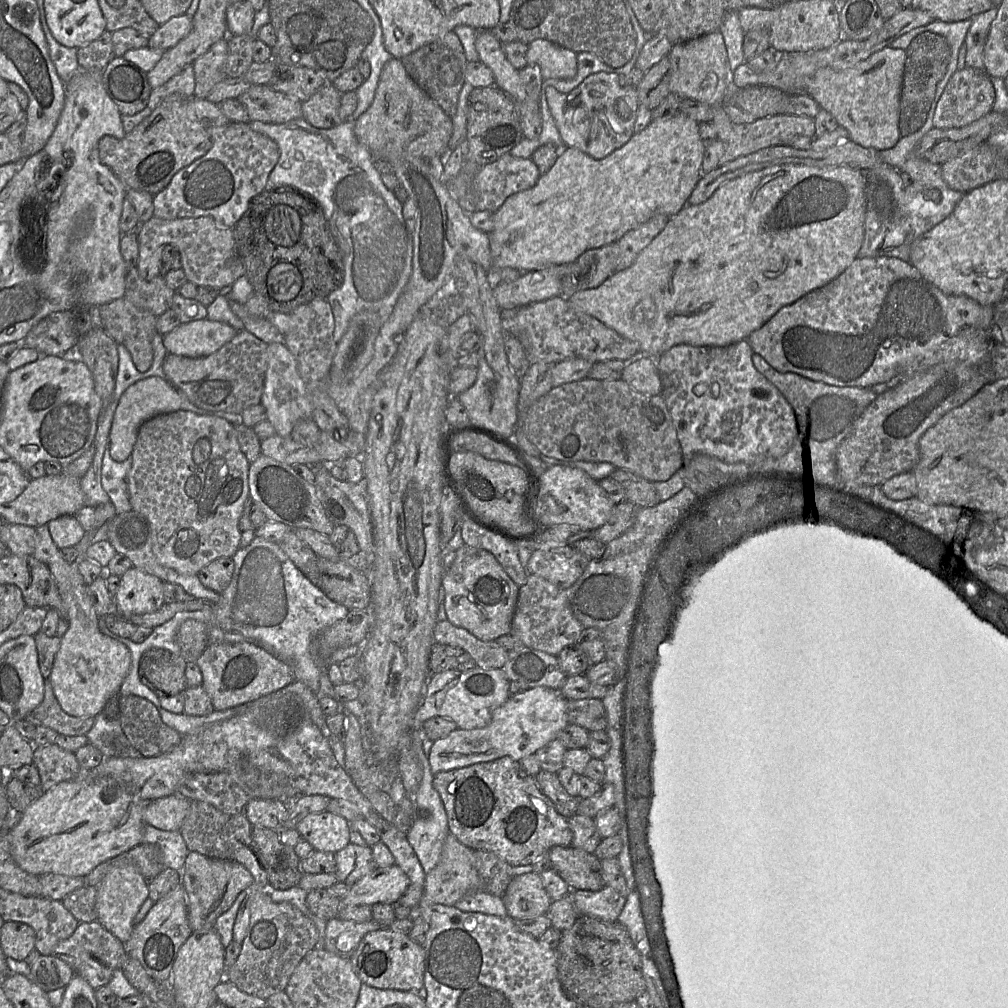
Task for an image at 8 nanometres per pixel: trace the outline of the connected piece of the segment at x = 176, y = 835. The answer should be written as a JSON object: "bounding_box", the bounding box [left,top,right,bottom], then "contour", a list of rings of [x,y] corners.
{"bounding_box":[142,824,189,872],"contour":[[[146,824],[142,843],[157,847],[159,861],[164,868],[171,868],[177,872],[183,870],[189,850],[179,830],[165,831]]]}

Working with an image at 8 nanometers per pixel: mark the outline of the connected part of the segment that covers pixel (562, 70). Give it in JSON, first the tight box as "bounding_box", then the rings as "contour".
{"bounding_box":[526,39,578,79],"contour":[[[546,39],[529,43],[526,59],[539,67],[543,79],[572,79],[578,71],[577,53]]]}

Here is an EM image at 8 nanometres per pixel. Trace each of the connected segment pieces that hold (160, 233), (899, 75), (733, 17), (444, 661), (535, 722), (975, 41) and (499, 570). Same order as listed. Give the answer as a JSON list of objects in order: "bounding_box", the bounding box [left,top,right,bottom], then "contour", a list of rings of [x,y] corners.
[{"bounding_box":[136,216,245,291],"contour":[[[153,216],[140,223],[136,230],[139,244],[137,269],[141,278],[151,280],[162,274],[161,255],[165,245],[176,246],[181,254],[181,269],[187,281],[197,287],[210,286],[218,291],[245,275],[245,266],[240,258],[233,228],[218,225],[210,217],[161,219]]]},{"bounding_box":[805,46,905,151],"contour":[[[886,46],[849,68],[841,70],[820,68],[807,78],[805,94],[812,97],[821,109],[829,112],[835,118],[838,126],[848,131],[849,139],[852,142],[878,151],[890,149],[901,138],[899,131],[900,97],[905,59],[904,49]]]},{"bounding_box":[719,11,747,71],"contour":[[[738,11],[726,13],[719,32],[723,35],[727,48],[729,69],[734,71],[738,66],[747,63],[743,54],[745,32],[740,25]]]},{"bounding_box":[429,643,476,675],"contour":[[[433,643],[429,653],[430,675],[447,670],[468,671],[476,667],[469,653],[458,647]]]},{"bounding_box":[428,687,568,774],"contour":[[[547,687],[526,689],[509,696],[492,712],[490,723],[486,727],[471,730],[456,728],[446,737],[433,741],[428,758],[432,774],[490,762],[505,756],[520,761],[534,754],[556,739],[559,731],[568,725],[567,701],[559,690]]]},{"bounding_box":[963,8,998,70],"contour":[[[992,8],[971,18],[972,23],[963,43],[966,48],[965,64],[967,67],[984,70],[984,47],[990,25],[996,18],[997,12],[998,8]]]},{"bounding_box":[442,544,519,641],"contour":[[[463,544],[442,578],[447,620],[468,630],[482,641],[493,641],[511,633],[519,587],[490,552]]]}]

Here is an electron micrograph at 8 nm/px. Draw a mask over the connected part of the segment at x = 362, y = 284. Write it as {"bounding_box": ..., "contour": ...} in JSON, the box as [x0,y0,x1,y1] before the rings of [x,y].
{"bounding_box":[250,118,413,343],"contour":[[[304,118],[274,124],[250,121],[252,130],[275,141],[279,159],[268,176],[269,185],[291,185],[313,195],[321,204],[329,229],[340,248],[344,265],[342,284],[326,298],[334,317],[333,339],[338,343],[351,318],[359,312],[376,312],[384,323],[406,286],[412,272],[413,236],[402,215],[402,203],[385,187],[374,167],[374,157],[354,134],[354,119],[346,119],[329,129],[316,128]]]}

